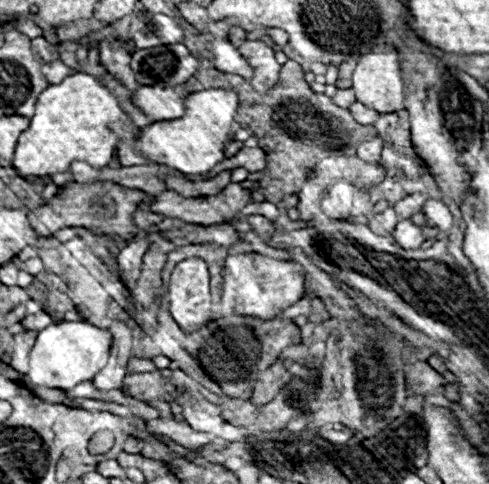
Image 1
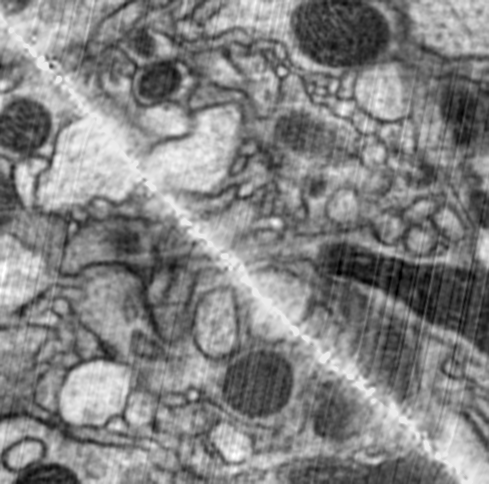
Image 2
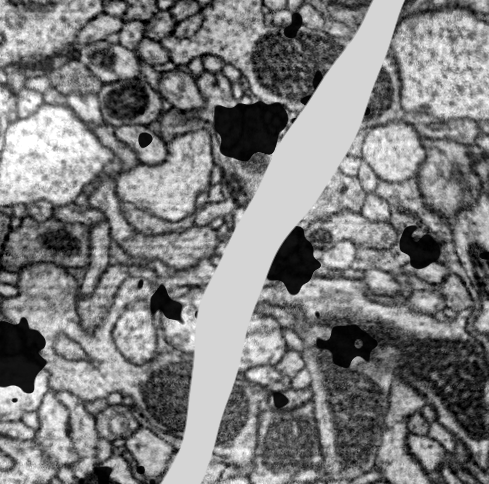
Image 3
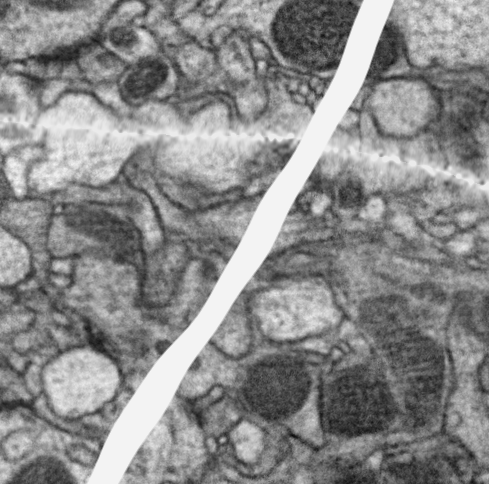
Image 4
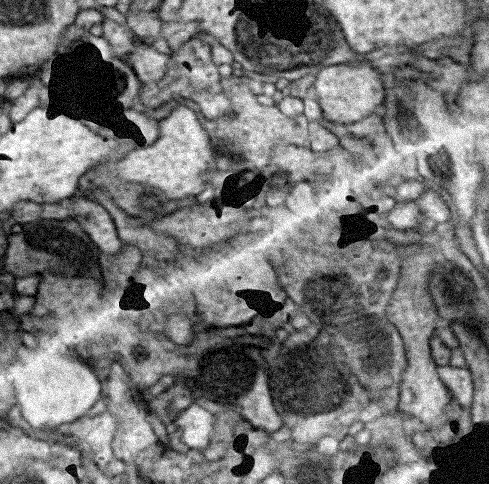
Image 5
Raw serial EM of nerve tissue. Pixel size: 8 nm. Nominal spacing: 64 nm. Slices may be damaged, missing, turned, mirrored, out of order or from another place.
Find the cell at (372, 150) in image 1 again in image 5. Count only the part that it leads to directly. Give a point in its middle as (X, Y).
(322, 139)

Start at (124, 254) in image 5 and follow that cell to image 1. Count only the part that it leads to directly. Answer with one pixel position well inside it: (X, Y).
(147, 292)

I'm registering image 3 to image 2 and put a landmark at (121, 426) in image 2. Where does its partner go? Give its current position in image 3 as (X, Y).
(35, 423)

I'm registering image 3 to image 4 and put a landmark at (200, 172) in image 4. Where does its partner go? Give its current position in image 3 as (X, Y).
(162, 199)

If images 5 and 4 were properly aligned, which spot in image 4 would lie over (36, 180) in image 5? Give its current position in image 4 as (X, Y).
(83, 162)

